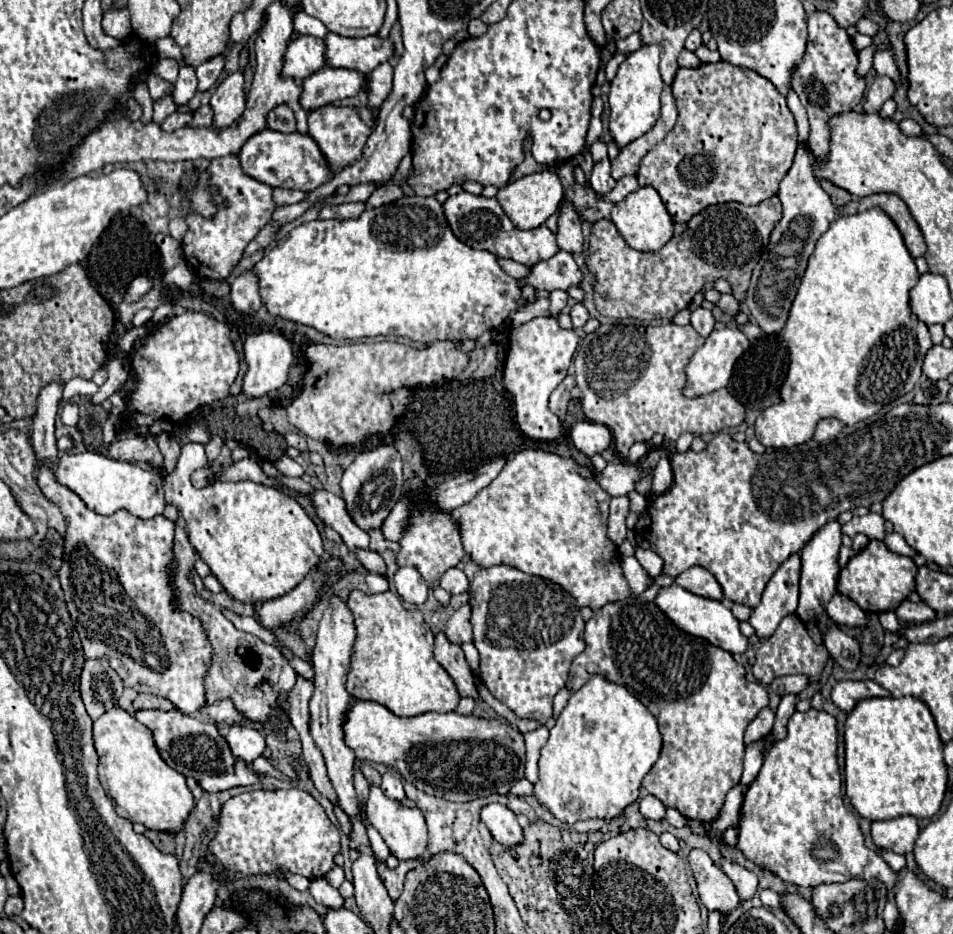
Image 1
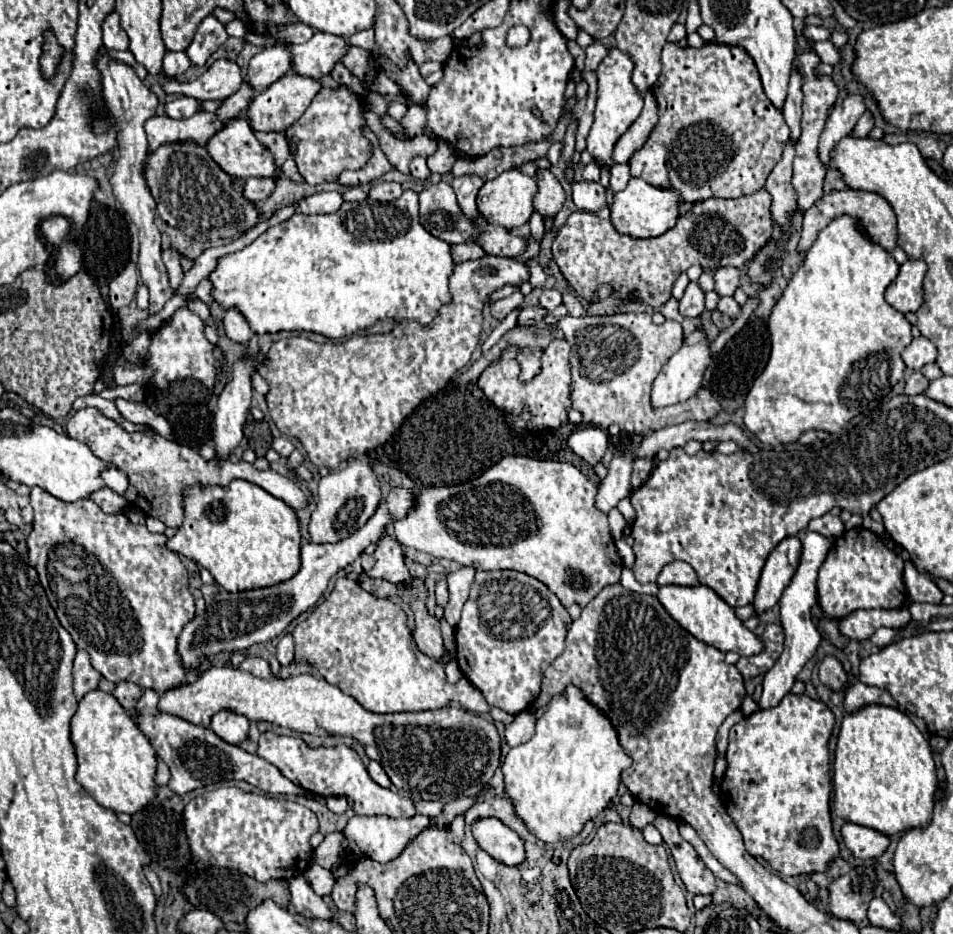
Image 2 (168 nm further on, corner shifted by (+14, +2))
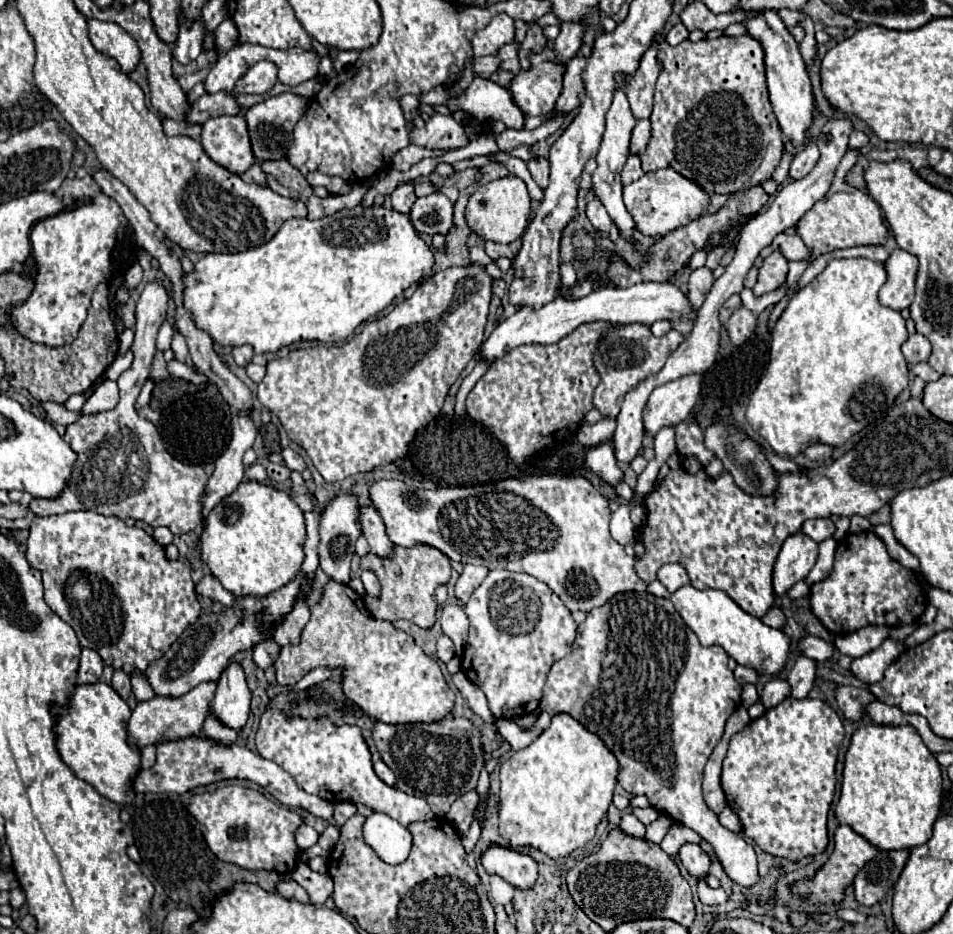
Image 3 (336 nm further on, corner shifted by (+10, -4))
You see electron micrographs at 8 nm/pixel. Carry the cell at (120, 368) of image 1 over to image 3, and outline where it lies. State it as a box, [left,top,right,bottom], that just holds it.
[41,402,81,426]

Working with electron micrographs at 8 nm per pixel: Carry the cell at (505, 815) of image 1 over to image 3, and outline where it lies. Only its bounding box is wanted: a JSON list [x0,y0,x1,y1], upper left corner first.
[482,844,538,888]

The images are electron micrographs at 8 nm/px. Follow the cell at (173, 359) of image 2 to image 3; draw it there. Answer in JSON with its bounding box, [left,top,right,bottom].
[172,334,194,370]

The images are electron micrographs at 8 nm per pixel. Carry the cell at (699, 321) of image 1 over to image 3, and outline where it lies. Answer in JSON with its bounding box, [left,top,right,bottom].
[688,268,714,310]

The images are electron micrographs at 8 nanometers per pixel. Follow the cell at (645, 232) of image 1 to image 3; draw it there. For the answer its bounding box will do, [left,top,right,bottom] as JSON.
[624,168,708,238]

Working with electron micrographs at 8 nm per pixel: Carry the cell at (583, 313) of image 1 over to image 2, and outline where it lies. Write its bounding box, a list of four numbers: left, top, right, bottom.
[540,288,562,308]

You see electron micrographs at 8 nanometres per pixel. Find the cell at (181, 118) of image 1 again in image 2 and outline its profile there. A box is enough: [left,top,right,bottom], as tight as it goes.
[166,96,202,120]

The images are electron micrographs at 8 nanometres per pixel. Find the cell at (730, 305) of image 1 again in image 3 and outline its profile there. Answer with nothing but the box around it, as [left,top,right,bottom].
[726,306,756,344]

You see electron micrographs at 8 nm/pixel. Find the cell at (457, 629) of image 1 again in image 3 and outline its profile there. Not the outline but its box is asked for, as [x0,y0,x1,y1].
[454,564,488,604]

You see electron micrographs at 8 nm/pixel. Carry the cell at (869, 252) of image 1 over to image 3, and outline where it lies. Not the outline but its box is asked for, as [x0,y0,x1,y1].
[746,258,908,456]

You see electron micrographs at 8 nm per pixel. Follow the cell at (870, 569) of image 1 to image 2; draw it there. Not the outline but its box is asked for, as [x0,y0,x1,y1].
[818,528,908,618]

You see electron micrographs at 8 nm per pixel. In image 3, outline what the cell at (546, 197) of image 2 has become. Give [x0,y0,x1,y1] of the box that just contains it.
[528,158,550,188]

